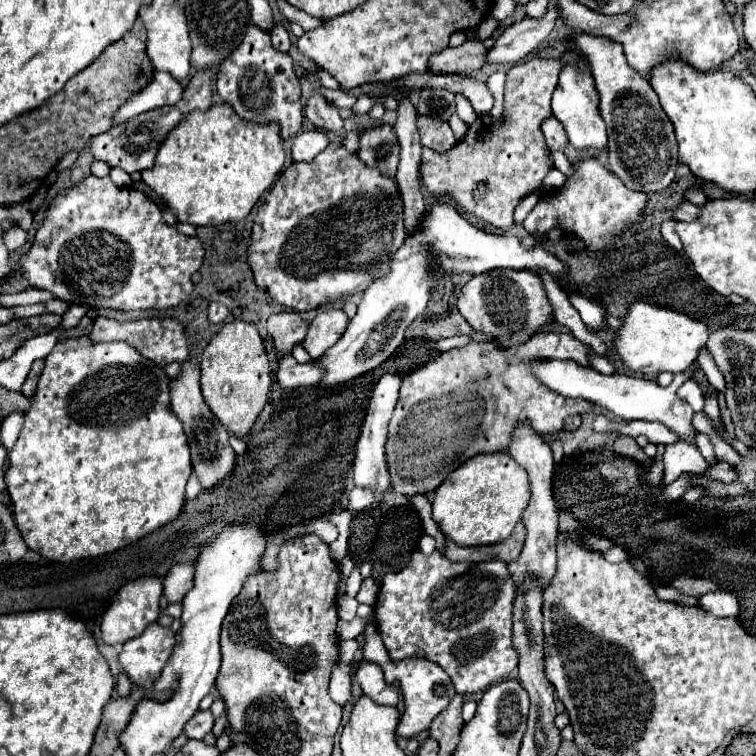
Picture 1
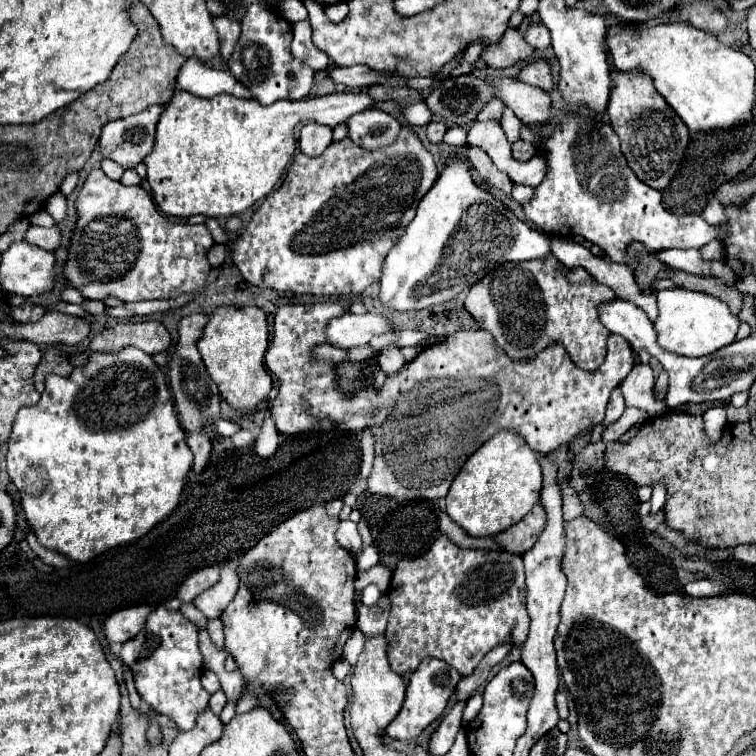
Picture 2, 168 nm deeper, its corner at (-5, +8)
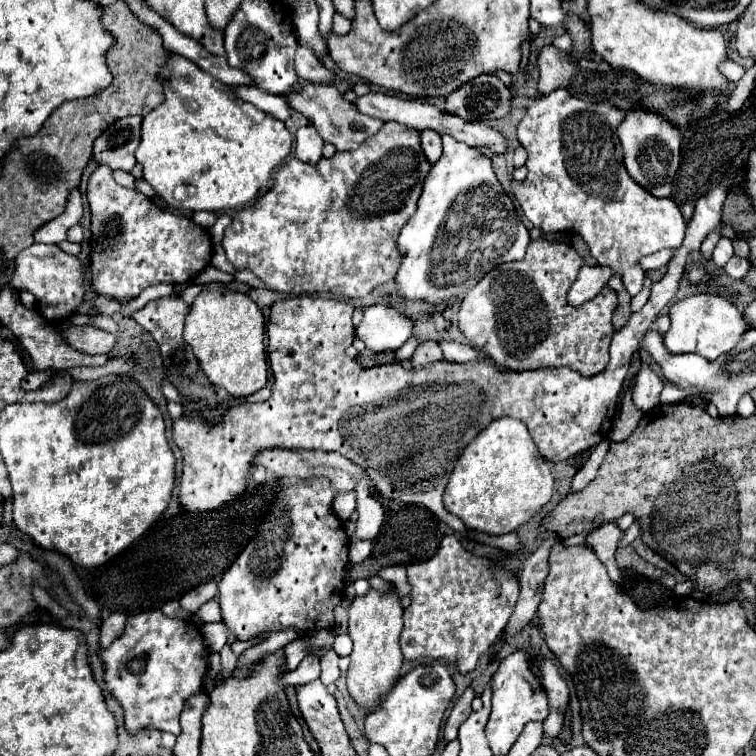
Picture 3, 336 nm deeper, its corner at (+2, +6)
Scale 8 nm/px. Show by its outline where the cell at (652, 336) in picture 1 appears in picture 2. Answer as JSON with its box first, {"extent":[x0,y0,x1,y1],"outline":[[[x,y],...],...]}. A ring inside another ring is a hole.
{"extent":[652,287,740,357],"outline":[[[680,287],[662,289],[656,293],[656,299],[658,299],[660,313],[656,321],[652,321],[652,325],[658,335],[658,345],[664,351],[670,351],[682,357],[704,357],[734,341],[740,321],[736,315],[730,313],[724,301],[700,291],[690,291]]]}

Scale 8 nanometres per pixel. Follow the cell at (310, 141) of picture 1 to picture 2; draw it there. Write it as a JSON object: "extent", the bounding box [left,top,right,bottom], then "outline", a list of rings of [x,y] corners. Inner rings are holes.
{"extent":[300,123,332,155],"outline":[[[306,123],[300,131],[300,151],[306,155],[320,155],[332,143],[332,129],[320,123]]]}

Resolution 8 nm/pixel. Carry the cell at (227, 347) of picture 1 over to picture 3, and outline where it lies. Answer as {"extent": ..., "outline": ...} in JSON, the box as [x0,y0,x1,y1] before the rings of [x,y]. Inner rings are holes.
{"extent":[185,285,269,397],"outline":[[[229,285],[203,291],[191,305],[185,323],[185,341],[193,347],[201,369],[213,385],[227,389],[231,397],[247,397],[269,383],[269,359],[265,351],[265,317],[257,303]]]}

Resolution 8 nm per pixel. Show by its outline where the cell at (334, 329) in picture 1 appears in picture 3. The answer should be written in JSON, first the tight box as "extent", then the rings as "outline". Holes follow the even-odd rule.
{"extent":[357,305,415,351],"outline":[[[371,305],[365,309],[357,337],[373,351],[397,351],[411,335],[415,321],[389,305]]]}

